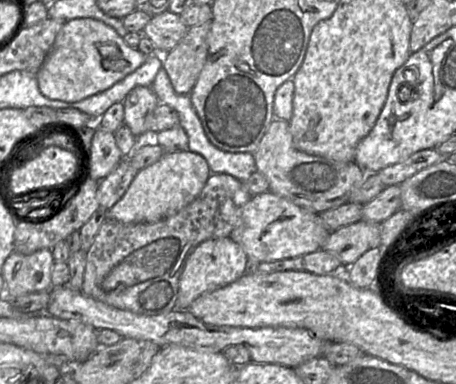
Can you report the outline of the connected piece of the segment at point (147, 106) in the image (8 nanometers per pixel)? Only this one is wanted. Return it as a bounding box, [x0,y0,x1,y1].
[124,86,159,138]

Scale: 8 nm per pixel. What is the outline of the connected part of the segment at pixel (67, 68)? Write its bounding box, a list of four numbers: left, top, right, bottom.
[37,18,147,102]

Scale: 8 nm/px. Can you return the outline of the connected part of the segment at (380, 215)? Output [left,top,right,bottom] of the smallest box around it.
[362,185,400,223]

